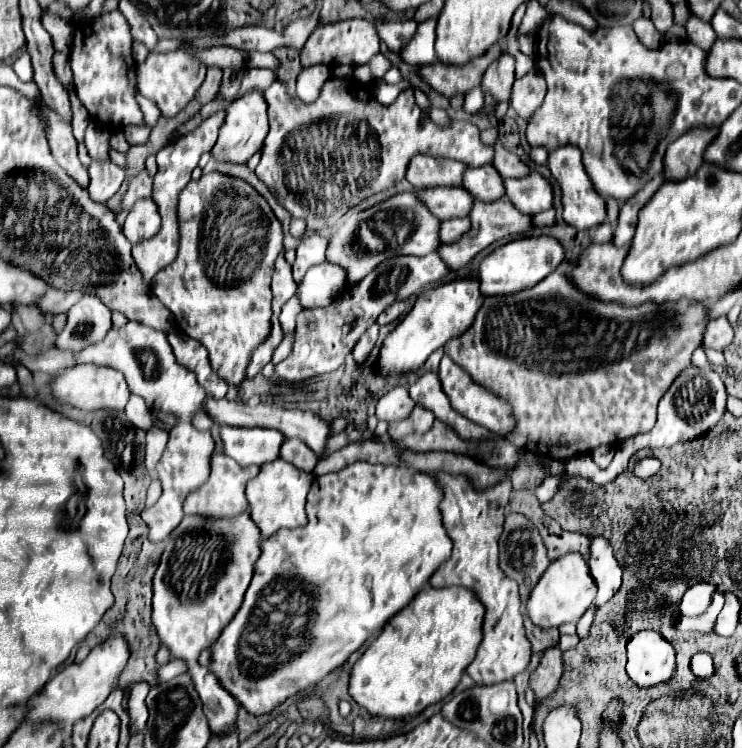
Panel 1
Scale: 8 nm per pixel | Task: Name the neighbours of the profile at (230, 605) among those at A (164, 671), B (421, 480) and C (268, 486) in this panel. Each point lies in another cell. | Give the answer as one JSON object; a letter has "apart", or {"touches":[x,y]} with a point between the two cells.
{"A":{"touches":[183,662]},"B":{"touches":[244,594]},"C":{"touches":[254,523]}}

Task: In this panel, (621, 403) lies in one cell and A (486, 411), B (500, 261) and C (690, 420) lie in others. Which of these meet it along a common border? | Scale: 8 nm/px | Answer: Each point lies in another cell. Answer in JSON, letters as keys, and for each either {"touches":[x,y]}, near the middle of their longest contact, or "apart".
{"A":{"touches":[487,390]},"B":{"touches":[524,288]},"C":{"touches":[656,410]}}

